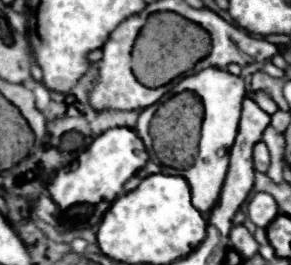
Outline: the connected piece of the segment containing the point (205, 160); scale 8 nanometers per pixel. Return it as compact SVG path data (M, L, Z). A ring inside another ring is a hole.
M206 68L194 76L188 76L178 82L171 90L172 94L179 94L183 91L196 92L202 102L204 102L204 122L201 127L200 152L198 158L194 162L192 168L188 170L172 170L172 168L164 168L164 172L168 174L178 174L182 176L192 192L192 206L202 214L208 216L212 212L212 208L218 204L220 192L222 192L222 184L226 178L226 170L228 170L228 152L234 144L236 138L236 130L238 130L238 120L240 120L240 110L242 110L242 102L244 102L244 80L238 76L232 76L226 70L218 70L218 68Z

